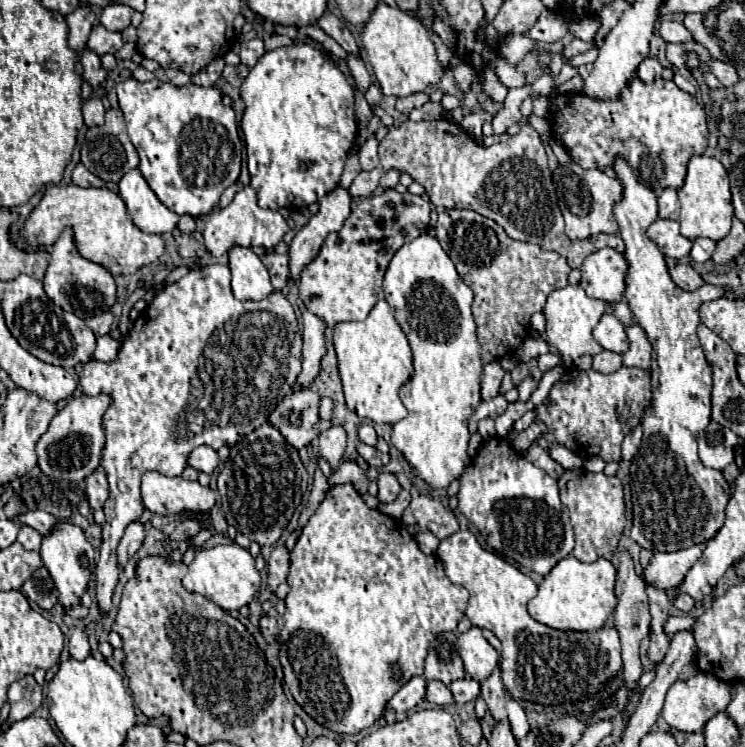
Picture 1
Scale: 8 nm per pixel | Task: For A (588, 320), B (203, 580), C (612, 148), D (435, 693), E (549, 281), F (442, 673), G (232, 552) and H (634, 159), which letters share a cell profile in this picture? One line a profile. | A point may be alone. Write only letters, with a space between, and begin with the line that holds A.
A
B G
C H
D
E
F

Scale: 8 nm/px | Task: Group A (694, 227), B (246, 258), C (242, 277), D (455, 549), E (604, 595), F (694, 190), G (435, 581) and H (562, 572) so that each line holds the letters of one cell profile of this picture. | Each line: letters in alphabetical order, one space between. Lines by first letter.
A F
B C
D
E H
G

